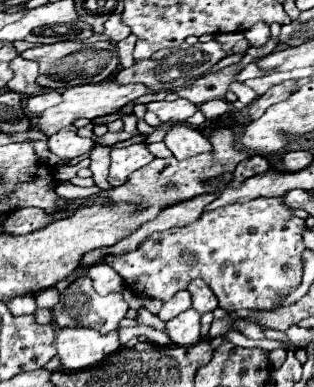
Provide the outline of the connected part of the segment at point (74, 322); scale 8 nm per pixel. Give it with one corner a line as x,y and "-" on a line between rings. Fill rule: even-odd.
80,276
76,278
62,294
60,294
60,302
52,308
52,316
54,322
64,328
64,326
84,326
84,328
94,328
100,334
108,334
112,330
118,330
120,320
126,316
128,312
128,304
124,302
120,292
110,292
106,296
98,294
92,288
92,280
88,276

